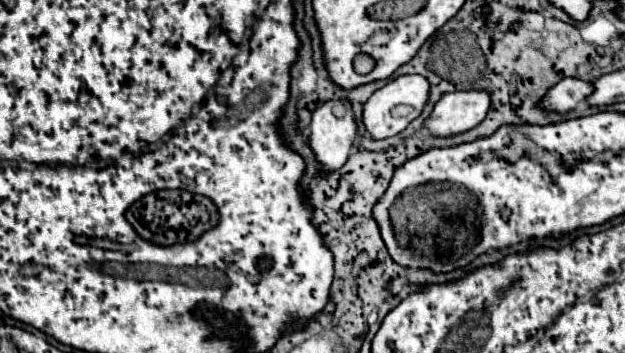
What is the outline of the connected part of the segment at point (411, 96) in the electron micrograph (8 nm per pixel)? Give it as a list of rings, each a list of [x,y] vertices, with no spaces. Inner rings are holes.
[[[419,74],[399,76],[391,82],[387,82],[377,92],[373,92],[373,96],[365,102],[365,106],[363,106],[363,124],[365,124],[365,128],[367,128],[367,132],[371,134],[373,140],[391,138],[391,136],[399,134],[401,130],[405,130],[407,124],[421,114],[427,100],[429,100],[429,82],[423,76],[419,76]],[[397,108],[403,108],[403,110],[397,112]]]

